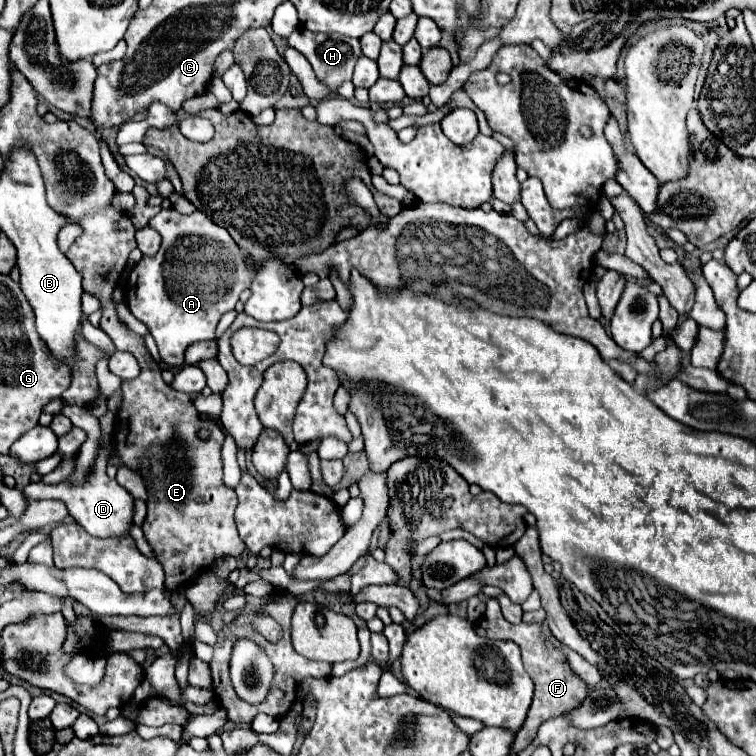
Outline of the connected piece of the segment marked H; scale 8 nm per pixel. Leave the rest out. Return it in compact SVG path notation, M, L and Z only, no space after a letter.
M296 30L288 38L288 44L308 58L316 78L330 88L350 80L354 64L362 56L360 42L342 34L314 34L310 30Z

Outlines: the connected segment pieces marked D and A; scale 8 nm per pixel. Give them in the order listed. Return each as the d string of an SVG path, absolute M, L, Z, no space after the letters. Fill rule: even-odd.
M100 446L94 458L94 464L82 484L70 484L70 482L58 482L58 484L44 484L44 482L32 482L26 486L24 494L26 498L42 500L42 498L56 498L66 502L68 514L92 536L108 538L108 536L126 536L132 526L132 510L134 510L134 498L124 490L116 480L108 478L106 464L110 458L110 450L106 446Z
M174 208L160 210L150 220L150 226L158 230L158 234L162 236L162 244L156 256L152 258L142 256L142 260L132 268L126 280L126 304L130 312L140 322L144 322L150 334L154 336L162 362L180 368L184 364L184 352L190 344L216 338L216 326L222 314L234 310L242 290L250 288L254 280L254 272L246 266L244 250L238 248L238 244L232 240L228 230L216 226L210 218L206 218L206 214L198 210L192 214L180 214Z

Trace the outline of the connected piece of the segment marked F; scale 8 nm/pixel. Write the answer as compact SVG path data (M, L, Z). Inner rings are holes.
M490 598L486 602L486 614L480 620L480 626L484 628L482 634L486 638L490 638L490 640L512 640L512 642L516 642L520 646L524 668L526 668L526 672L530 674L530 678L532 678L532 682L536 686L528 718L524 722L522 730L518 730L518 734L516 734L516 738L514 738L514 742L510 746L510 752L518 754L534 740L534 736L538 732L538 726L542 722L546 722L550 718L556 718L556 716L564 716L566 712L570 712L576 706L580 706L580 702L584 702L586 696L588 696L588 684L570 668L562 648L552 646L548 640L544 640L540 624L526 624L526 622L510 624L510 622L506 622L502 618L502 612L500 612L498 602L494 598Z

